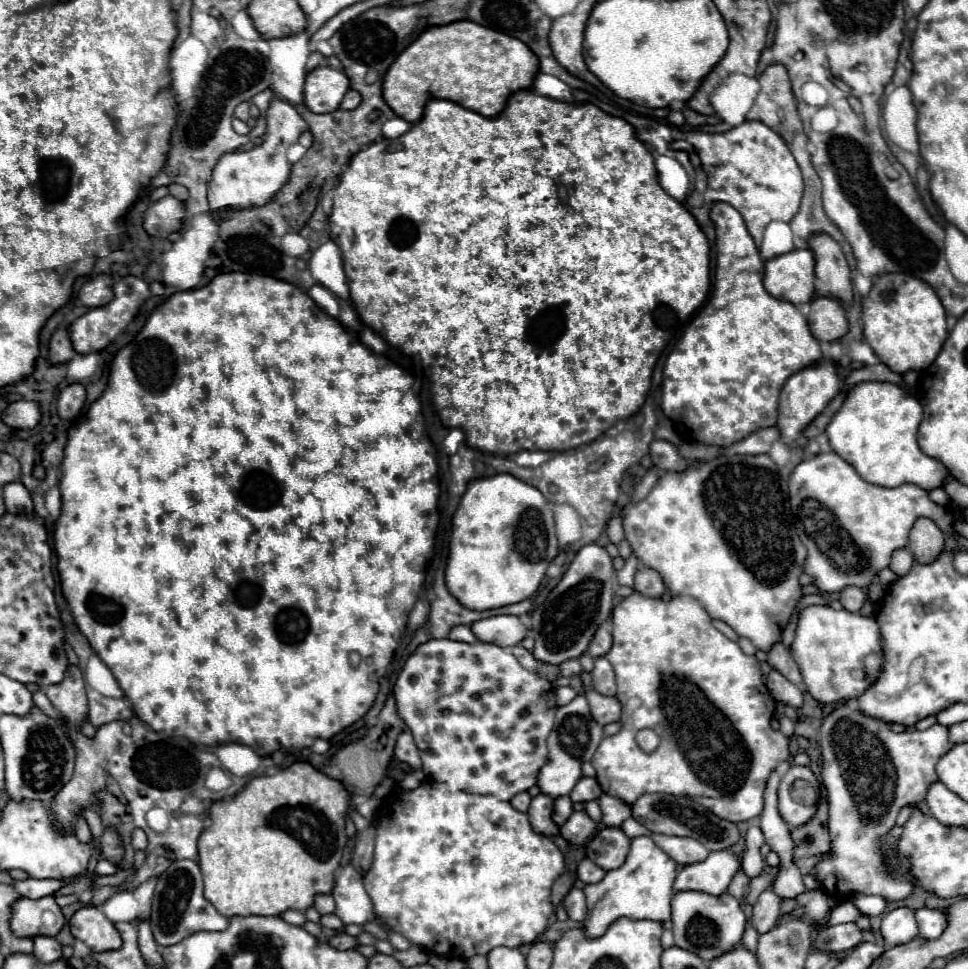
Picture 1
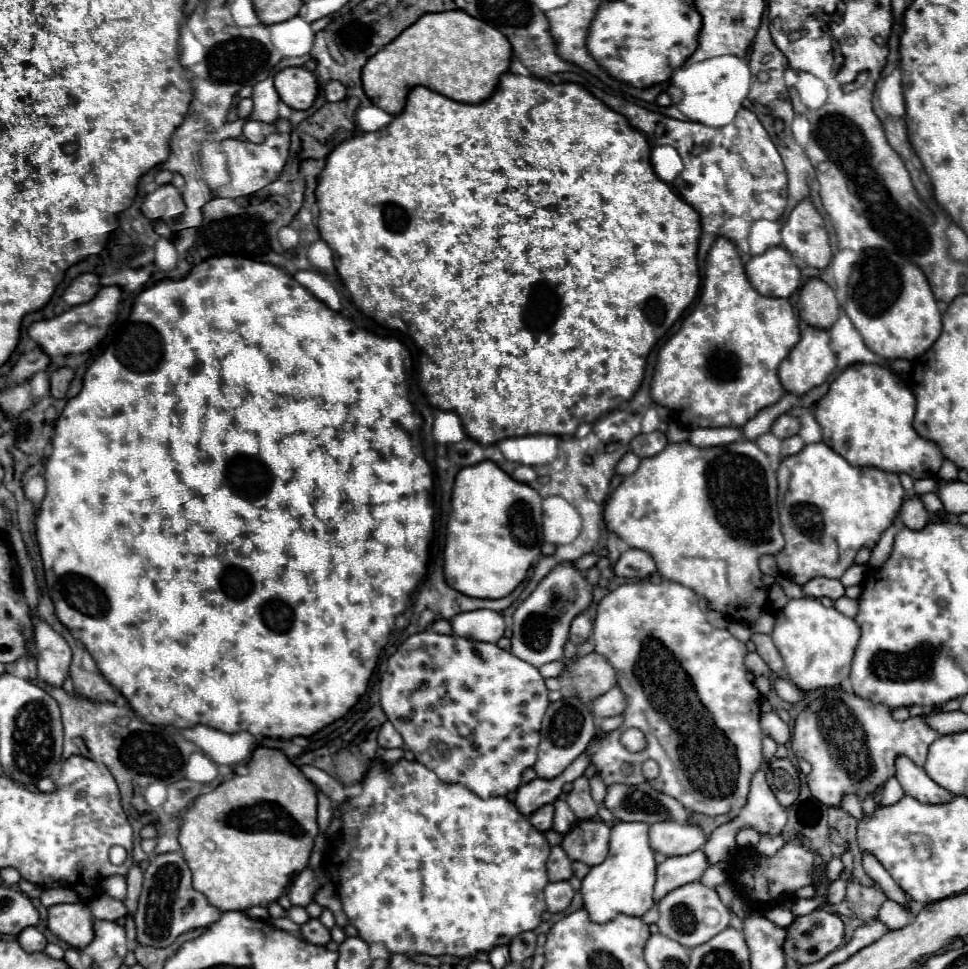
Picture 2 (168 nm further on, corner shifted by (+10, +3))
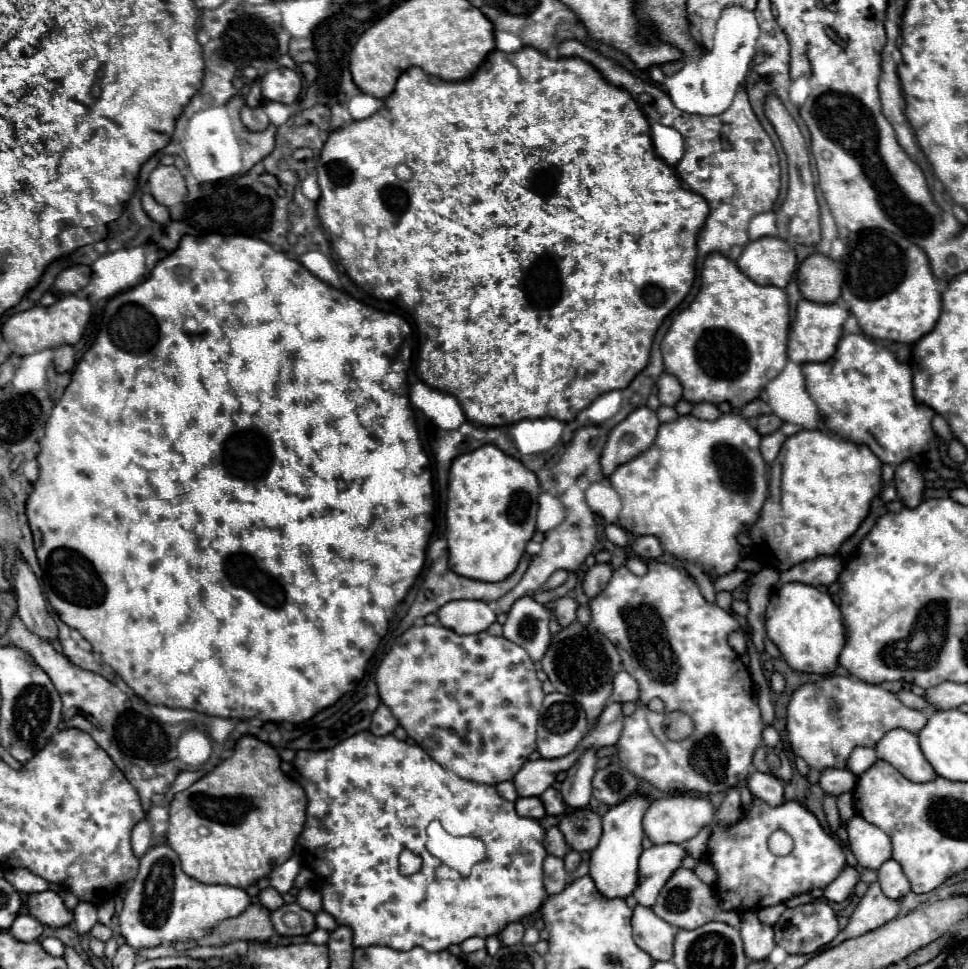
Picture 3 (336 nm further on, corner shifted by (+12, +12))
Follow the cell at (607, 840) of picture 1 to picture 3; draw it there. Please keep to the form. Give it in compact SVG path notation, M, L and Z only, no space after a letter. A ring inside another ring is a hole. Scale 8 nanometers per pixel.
M573 810L561 818L559 828L567 844L577 852L589 852L599 844L601 818L593 810Z

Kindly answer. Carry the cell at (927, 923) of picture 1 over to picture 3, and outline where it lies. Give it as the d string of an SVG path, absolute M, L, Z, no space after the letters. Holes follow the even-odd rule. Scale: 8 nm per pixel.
M855 814L847 822L847 836L849 836L849 848L855 854L859 866L877 870L883 862L891 858L889 836L875 824L865 822L859 814Z

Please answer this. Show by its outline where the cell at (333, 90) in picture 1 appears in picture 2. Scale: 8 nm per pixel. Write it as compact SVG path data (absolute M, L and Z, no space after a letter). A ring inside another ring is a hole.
M289 67L275 75L275 87L283 103L291 109L309 109L319 93L315 73L303 67Z

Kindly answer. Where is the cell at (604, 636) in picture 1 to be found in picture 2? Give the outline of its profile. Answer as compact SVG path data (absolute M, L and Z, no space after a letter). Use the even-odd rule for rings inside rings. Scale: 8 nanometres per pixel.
M579 615L575 617L575 621L571 623L571 631L569 631L569 639L579 645L583 641L587 641L591 637L591 631L593 631L593 621L588 615Z

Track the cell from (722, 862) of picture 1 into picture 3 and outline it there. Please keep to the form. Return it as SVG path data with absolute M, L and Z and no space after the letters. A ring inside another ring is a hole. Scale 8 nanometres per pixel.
M677 844L651 846L643 850L639 858L639 870L637 870L639 884L633 890L633 898L643 906L653 906L659 890L679 868L685 854L687 852Z

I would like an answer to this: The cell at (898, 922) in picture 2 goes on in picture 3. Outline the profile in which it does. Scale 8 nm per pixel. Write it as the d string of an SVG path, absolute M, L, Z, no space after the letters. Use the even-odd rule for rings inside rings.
M887 860L887 862L877 870L877 876L879 876L881 890L885 892L887 898L901 900L901 898L911 890L911 888L909 888L909 880L907 880L903 868L901 868L895 860Z

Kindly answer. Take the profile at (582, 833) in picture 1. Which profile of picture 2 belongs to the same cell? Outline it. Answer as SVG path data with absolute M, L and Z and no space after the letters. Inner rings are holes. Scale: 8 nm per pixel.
M563 799L555 801L555 817L553 817L553 831L567 833L575 823L575 815L571 813L569 805Z

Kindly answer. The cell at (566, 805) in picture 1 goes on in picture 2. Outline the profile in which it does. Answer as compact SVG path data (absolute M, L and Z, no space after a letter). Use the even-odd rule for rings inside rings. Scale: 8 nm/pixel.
M549 803L549 805L543 805L539 811L535 811L535 813L529 817L531 825L533 825L535 829L539 829L541 833L549 831L551 825L553 825L553 811L555 811L555 807L553 807L551 803Z

